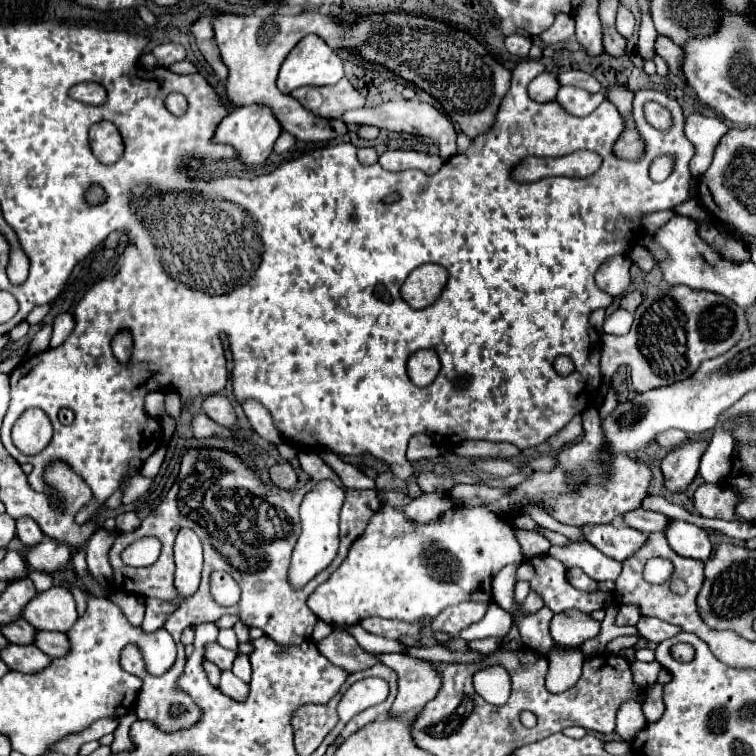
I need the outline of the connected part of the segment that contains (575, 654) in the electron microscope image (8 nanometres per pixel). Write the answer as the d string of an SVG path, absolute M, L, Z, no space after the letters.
M558 648L548 654L550 670L546 676L546 688L554 694L568 690L574 686L582 674L582 662L584 654L580 648Z

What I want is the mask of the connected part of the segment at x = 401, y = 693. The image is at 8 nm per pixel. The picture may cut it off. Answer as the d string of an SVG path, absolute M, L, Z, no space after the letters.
M378 654L378 662L398 674L398 696L388 716L414 717L440 690L440 676L422 660L404 654Z

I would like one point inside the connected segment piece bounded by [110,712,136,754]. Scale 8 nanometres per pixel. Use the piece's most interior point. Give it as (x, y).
(122, 741)

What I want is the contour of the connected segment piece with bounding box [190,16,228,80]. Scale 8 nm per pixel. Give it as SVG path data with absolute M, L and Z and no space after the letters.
M206 16L200 18L190 30L192 30L194 38L196 38L196 44L198 44L200 52L202 52L202 56L204 56L204 60L212 66L214 74L224 80L226 74L228 74L228 70L226 70L224 62L220 60L218 46L216 46L216 42L214 42L214 30L212 30L212 24L208 22L208 18L206 18Z

